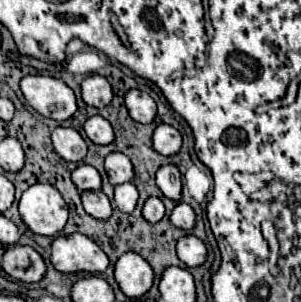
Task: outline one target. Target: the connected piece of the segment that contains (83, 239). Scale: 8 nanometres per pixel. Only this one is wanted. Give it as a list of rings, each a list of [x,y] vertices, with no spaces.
[[[80,232],[58,236],[52,242],[52,266],[58,272],[102,274],[108,268],[108,264],[110,262],[104,250],[94,240],[90,240]]]

